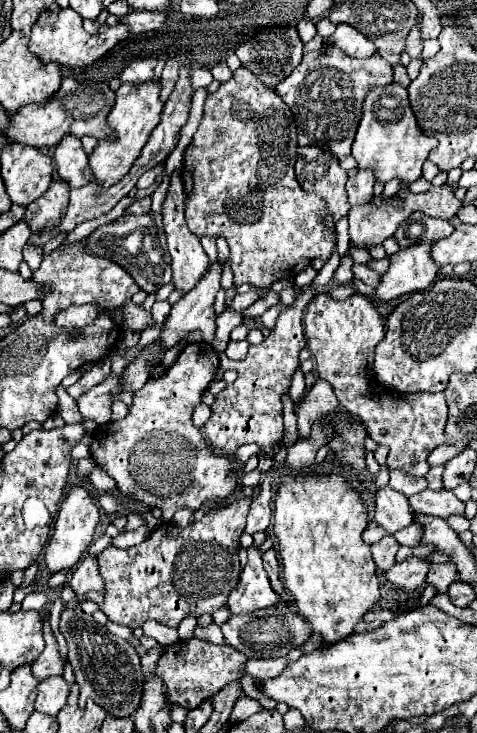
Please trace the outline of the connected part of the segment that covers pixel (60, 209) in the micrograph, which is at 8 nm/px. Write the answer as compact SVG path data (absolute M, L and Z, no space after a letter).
M54 180L52 188L48 188L48 192L40 196L40 200L34 200L32 204L26 206L24 222L32 232L52 230L64 218L68 198L70 198L68 184L64 184L62 180Z

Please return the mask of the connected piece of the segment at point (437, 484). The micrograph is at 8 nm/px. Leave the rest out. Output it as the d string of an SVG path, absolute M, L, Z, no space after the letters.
M432 466L432 468L430 468L430 472L426 474L428 488L432 488L432 490L444 490L444 484L442 484L442 470L444 470L444 466Z

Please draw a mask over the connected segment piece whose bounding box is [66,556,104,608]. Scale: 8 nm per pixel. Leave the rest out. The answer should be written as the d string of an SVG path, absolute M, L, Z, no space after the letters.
M84 558L78 568L72 572L72 582L70 582L76 598L72 602L66 604L66 608L76 608L78 606L78 598L82 594L86 594L88 590L96 590L100 594L104 594L104 586L102 586L102 580L100 580L100 574L98 574L98 562L92 560L92 558Z

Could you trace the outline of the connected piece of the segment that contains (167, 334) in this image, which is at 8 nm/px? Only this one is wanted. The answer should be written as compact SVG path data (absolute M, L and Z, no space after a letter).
M220 262L212 264L210 270L204 274L204 278L172 306L172 312L170 312L170 316L166 318L166 322L162 324L162 330L160 330L160 336L158 336L160 344L164 344L166 350L172 348L176 342L180 342L180 340L186 338L192 330L198 330L198 328L202 330L204 340L206 340L206 342L212 342L214 330L216 330L216 316L214 316L212 304L214 304L216 292L220 290L220 274L222 274Z

